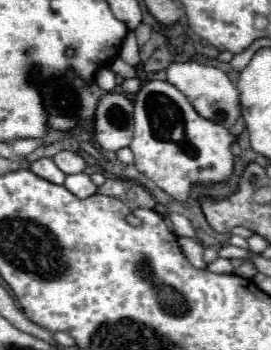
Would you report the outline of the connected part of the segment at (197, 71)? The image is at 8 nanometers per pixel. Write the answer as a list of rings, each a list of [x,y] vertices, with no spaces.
[[[171,63],[167,67],[167,81],[171,85],[175,85],[195,107],[195,111],[213,121],[213,123],[221,123],[223,127],[227,127],[231,131],[231,135],[235,139],[239,139],[239,135],[245,131],[245,123],[241,119],[241,105],[239,105],[239,91],[235,87],[235,83],[217,67],[209,67],[209,65],[201,65],[201,63]]]

